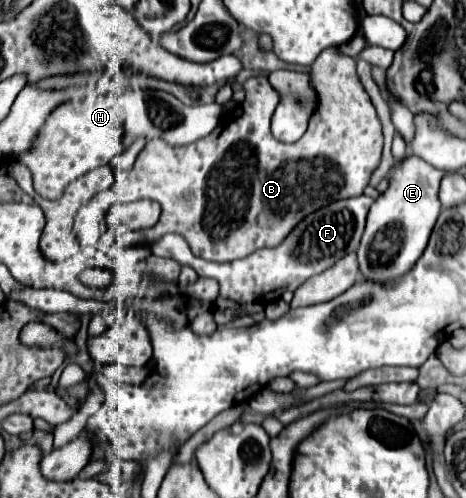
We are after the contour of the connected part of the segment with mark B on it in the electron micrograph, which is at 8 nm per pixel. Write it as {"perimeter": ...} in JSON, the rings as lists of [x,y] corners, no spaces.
{"perimeter":[[[339,48],[323,50],[313,62],[311,84],[315,84],[315,90],[319,92],[319,112],[311,116],[307,132],[295,144],[279,142],[271,134],[269,124],[273,116],[273,104],[279,102],[279,94],[271,88],[267,76],[263,74],[249,78],[244,83],[247,96],[241,106],[225,112],[211,136],[199,138],[185,146],[171,146],[163,138],[149,140],[139,154],[139,160],[143,162],[135,164],[143,170],[139,174],[131,172],[131,202],[139,198],[157,200],[163,212],[153,228],[143,230],[145,242],[151,244],[167,232],[177,232],[189,242],[195,256],[211,262],[233,262],[253,254],[255,250],[279,246],[289,232],[315,210],[337,200],[361,196],[369,186],[373,170],[381,162],[383,134],[377,112],[357,78],[355,60],[341,54]]]}

